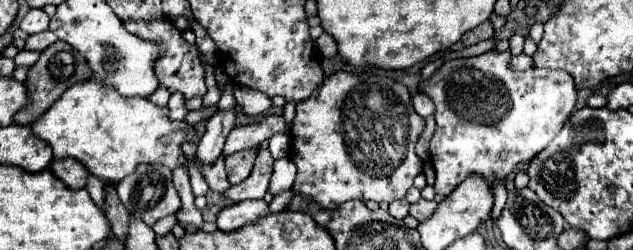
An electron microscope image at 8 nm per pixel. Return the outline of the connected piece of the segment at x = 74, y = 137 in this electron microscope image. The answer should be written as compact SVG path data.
M99 81L77 83L71 91L65 91L59 103L53 103L51 111L45 111L43 119L33 123L31 129L39 135L39 139L49 143L55 159L73 157L81 161L91 175L103 181L119 183L127 175L135 173L137 165L159 163L171 171L179 167L189 171L195 167L209 189L217 193L225 193L231 187L223 155L219 155L213 163L203 163L195 155L183 155L181 145L185 141L197 143L201 139L201 133L193 125L185 121L171 121L167 107L159 107L147 97L121 97L115 89L103 89Z

